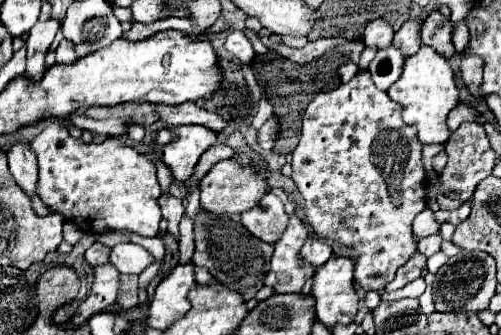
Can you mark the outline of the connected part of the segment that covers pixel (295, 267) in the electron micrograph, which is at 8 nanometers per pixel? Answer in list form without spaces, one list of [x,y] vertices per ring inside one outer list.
[[[291,215],[289,227],[285,229],[283,237],[275,243],[271,269],[265,277],[265,285],[275,289],[275,293],[301,293],[305,281],[313,277],[313,265],[301,261],[299,255],[307,235],[307,225],[297,215]]]

